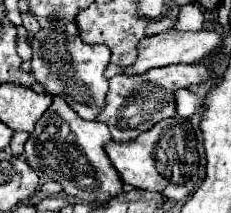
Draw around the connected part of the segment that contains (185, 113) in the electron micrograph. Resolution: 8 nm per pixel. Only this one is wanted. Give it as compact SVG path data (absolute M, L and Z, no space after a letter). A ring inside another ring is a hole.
M186 88L176 90L176 114L180 118L190 118L198 110L202 110L202 100L194 92Z

